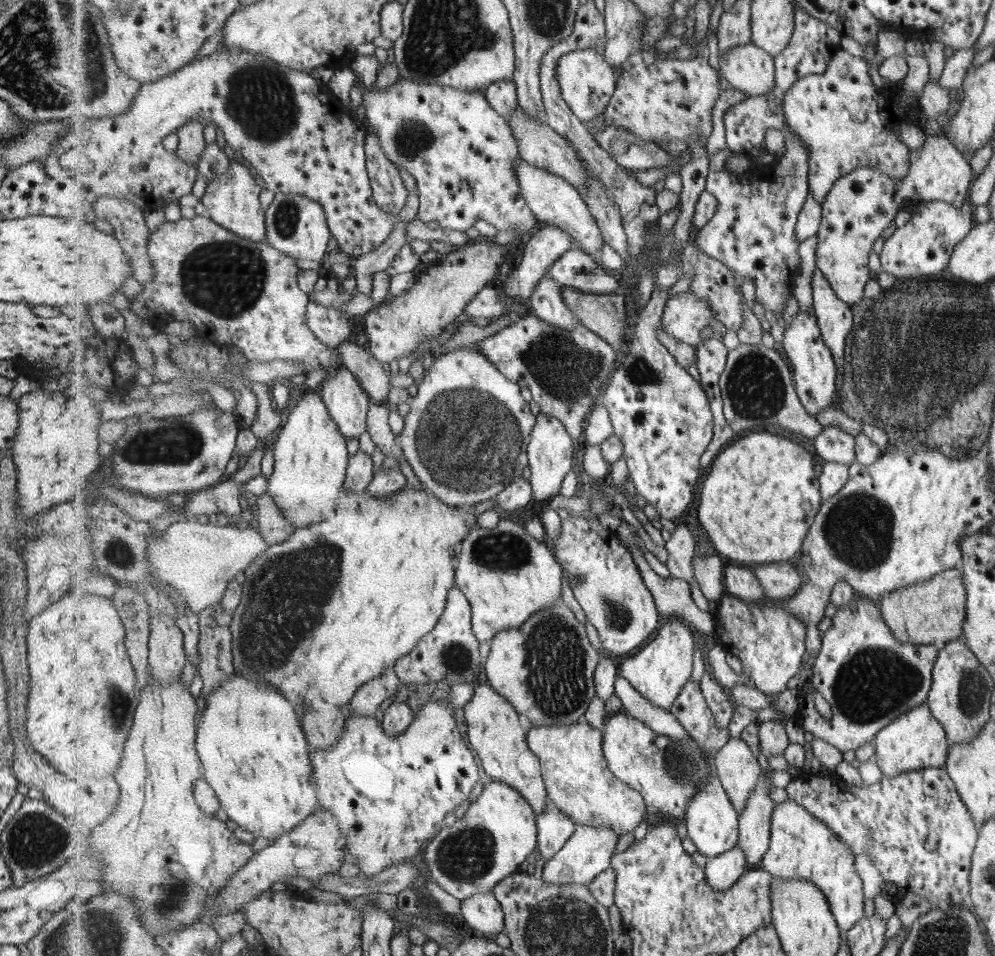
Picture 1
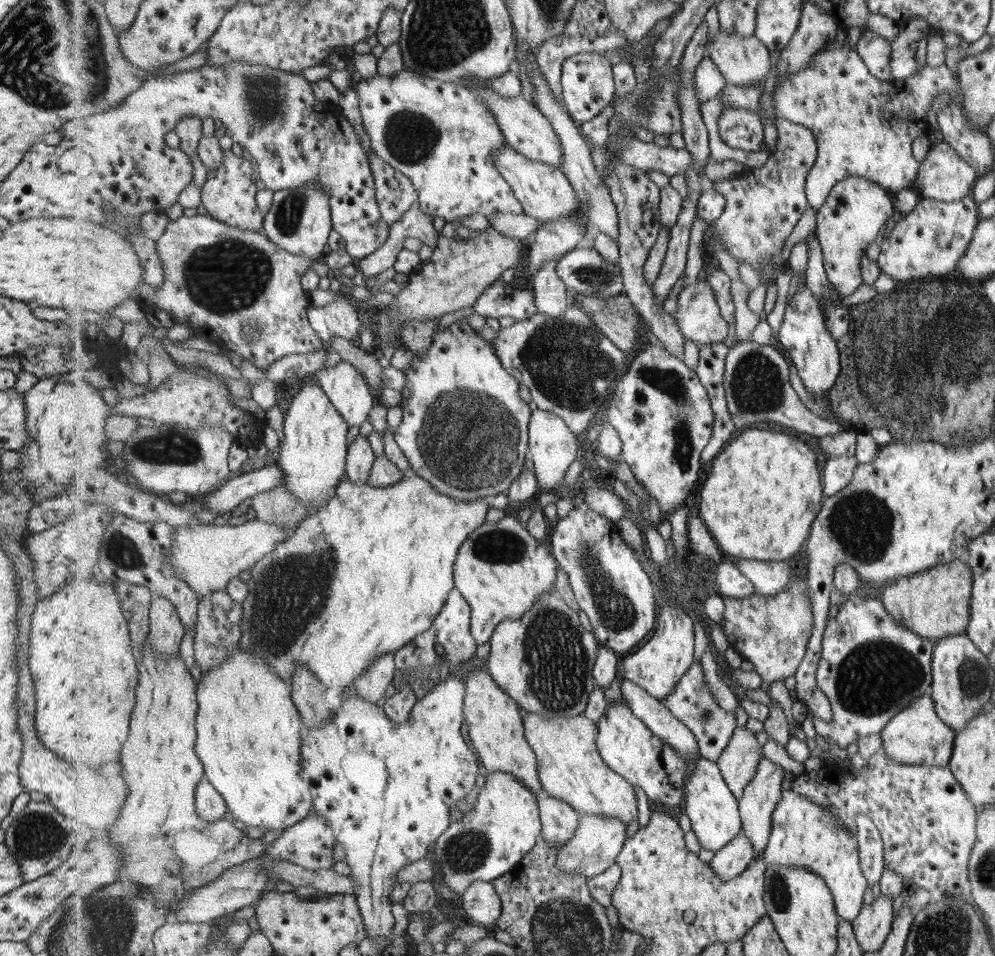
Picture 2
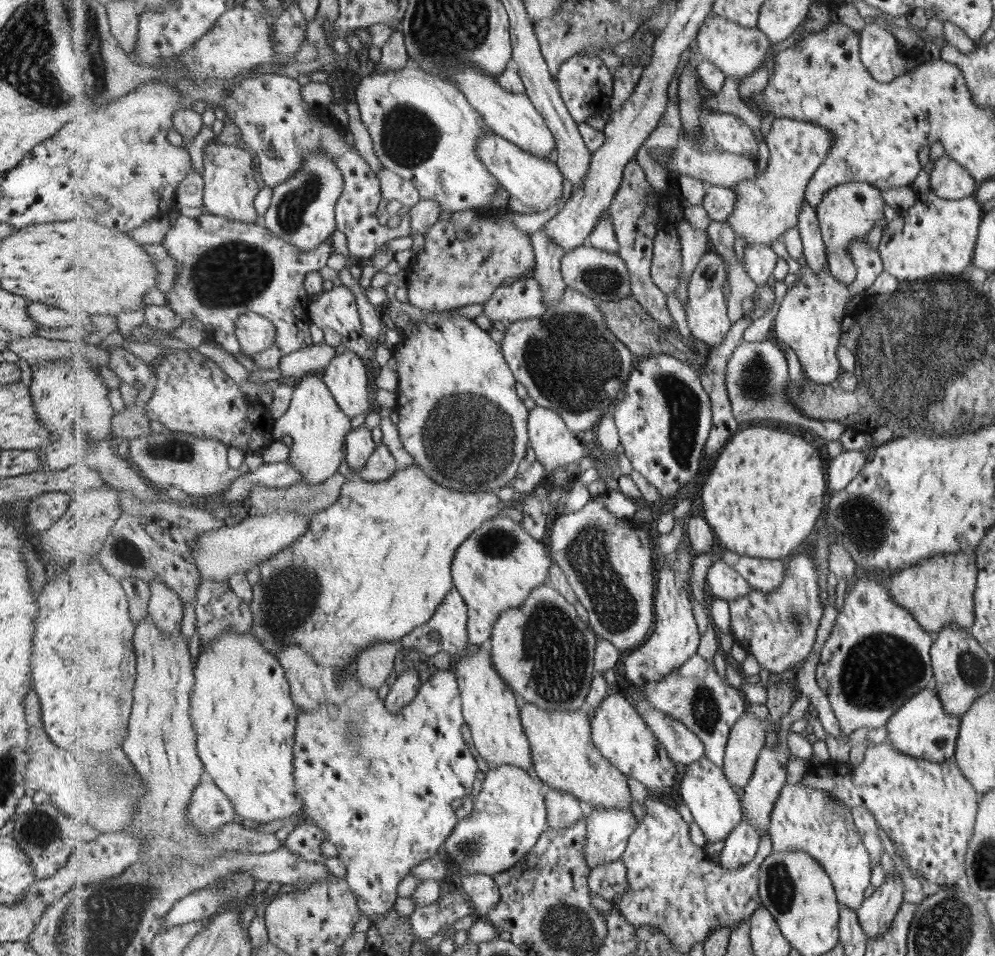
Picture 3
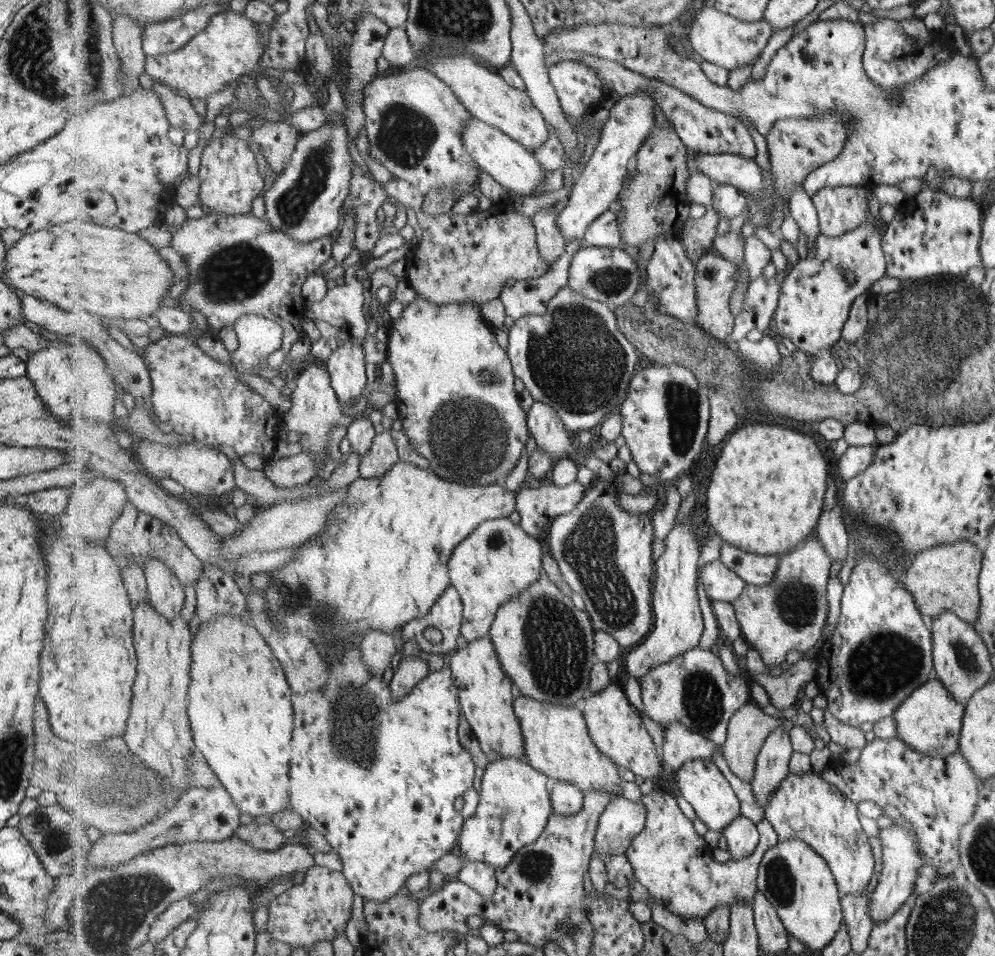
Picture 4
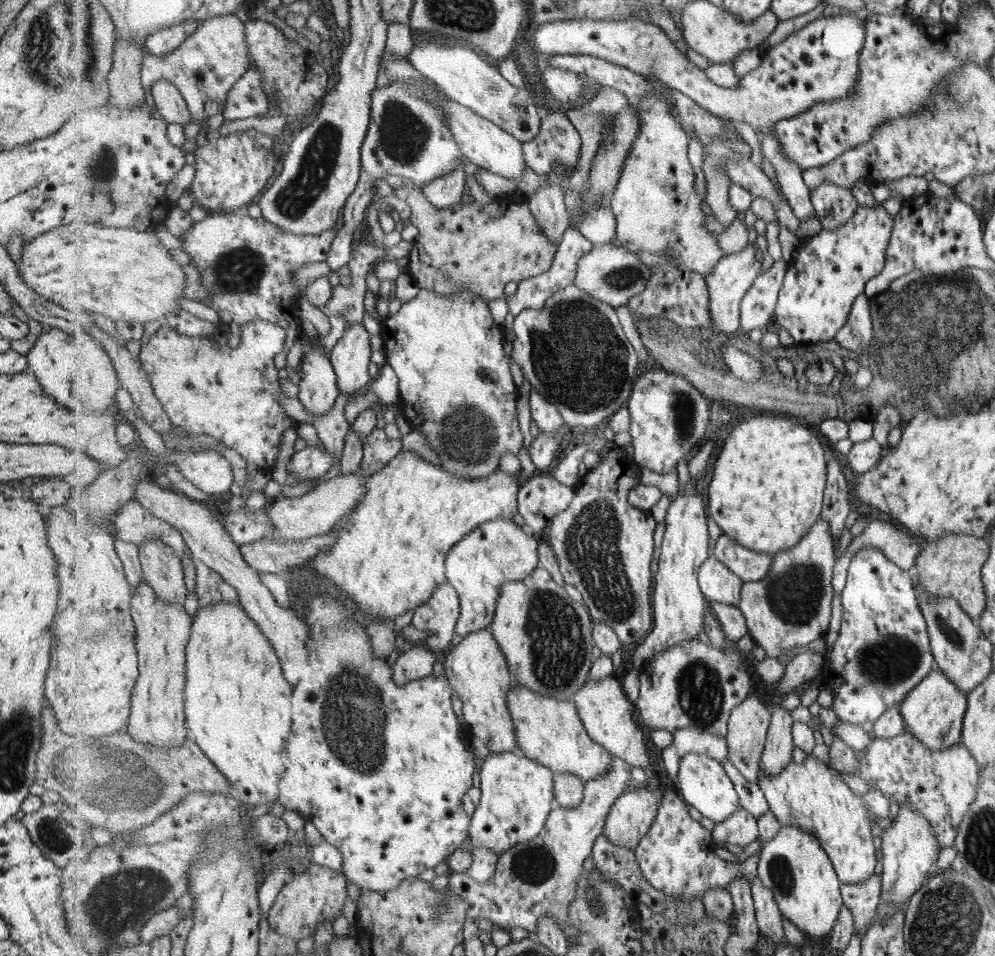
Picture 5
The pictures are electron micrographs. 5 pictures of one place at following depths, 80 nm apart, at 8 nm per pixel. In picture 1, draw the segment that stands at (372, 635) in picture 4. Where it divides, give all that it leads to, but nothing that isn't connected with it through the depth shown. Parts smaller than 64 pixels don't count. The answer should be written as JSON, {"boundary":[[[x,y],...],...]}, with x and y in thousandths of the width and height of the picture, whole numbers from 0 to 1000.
{"boundary":[[[391,698],[374,712],[368,713],[357,725],[353,732],[353,738],[357,741],[357,747],[376,750],[381,738],[392,730],[395,732],[397,724],[401,722],[403,713],[398,701]]]}

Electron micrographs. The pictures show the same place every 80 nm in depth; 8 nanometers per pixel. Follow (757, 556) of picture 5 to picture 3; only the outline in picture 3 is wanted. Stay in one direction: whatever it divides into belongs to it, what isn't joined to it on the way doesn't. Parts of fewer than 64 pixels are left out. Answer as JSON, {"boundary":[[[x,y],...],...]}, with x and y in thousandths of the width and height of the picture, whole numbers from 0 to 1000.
{"boundary":[[[728,573],[725,586],[752,606],[757,615],[770,620],[777,619],[788,608],[790,586],[749,582],[731,573]]]}

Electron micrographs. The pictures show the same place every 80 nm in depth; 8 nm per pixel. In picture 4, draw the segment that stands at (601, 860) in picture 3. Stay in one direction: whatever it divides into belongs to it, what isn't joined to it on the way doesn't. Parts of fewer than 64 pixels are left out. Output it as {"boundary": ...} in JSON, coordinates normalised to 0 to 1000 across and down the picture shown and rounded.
{"boundary":[[[626,832],[616,836],[604,853],[597,893],[629,893],[650,863],[651,845],[645,833],[640,839]]]}

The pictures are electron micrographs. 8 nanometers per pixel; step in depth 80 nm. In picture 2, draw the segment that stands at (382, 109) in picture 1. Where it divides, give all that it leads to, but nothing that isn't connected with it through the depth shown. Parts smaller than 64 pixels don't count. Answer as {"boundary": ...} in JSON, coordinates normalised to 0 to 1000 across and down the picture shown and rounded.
{"boundary":[[[405,72],[394,81],[380,77],[375,82],[364,83],[358,90],[358,98],[365,133],[372,142],[373,155],[379,158],[384,167],[413,187],[420,199],[421,209],[413,217],[423,215],[423,220],[434,227],[443,226],[449,232],[457,232],[479,222],[489,227],[495,222],[515,225],[528,223],[516,196],[495,171],[502,161],[501,157],[512,152],[505,134],[490,109],[471,90],[442,85]]]}

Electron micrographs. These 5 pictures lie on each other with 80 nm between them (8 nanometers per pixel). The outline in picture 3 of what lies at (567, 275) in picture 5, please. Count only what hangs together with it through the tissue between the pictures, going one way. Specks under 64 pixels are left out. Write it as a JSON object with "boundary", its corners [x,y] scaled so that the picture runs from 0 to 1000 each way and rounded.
{"boundary":[[[538,289],[518,293],[514,298],[505,297],[485,319],[485,327],[493,336],[511,335],[517,338],[546,331],[551,325],[545,297]]]}

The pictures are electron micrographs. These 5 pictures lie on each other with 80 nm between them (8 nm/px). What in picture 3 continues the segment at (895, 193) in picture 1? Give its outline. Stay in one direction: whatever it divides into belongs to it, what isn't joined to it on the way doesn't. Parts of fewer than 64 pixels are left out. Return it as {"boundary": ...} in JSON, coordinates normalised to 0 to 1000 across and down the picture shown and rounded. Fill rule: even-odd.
{"boundary":[[[950,164],[938,169],[934,183],[934,198],[950,209],[964,209],[978,204],[982,198],[981,187],[964,171]],[[852,190],[837,196],[829,205],[828,209],[819,217],[821,230],[829,253],[829,269],[831,277],[837,289],[856,298],[860,294],[862,285],[860,275],[852,266],[852,257],[861,250],[866,250],[873,245],[873,241],[881,234],[883,228],[887,228],[889,220],[888,204],[885,198],[872,190]]]}

